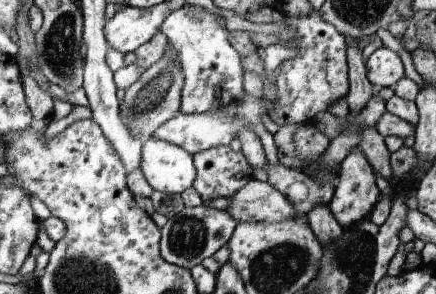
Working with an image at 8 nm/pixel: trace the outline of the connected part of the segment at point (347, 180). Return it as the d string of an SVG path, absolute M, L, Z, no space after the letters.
M361 150L349 153L341 161L339 180L335 185L335 191L328 204L335 220L344 228L355 224L355 222L369 219L370 212L380 200L380 191L377 187L377 180L375 180L375 172L373 172L370 162L365 158Z

